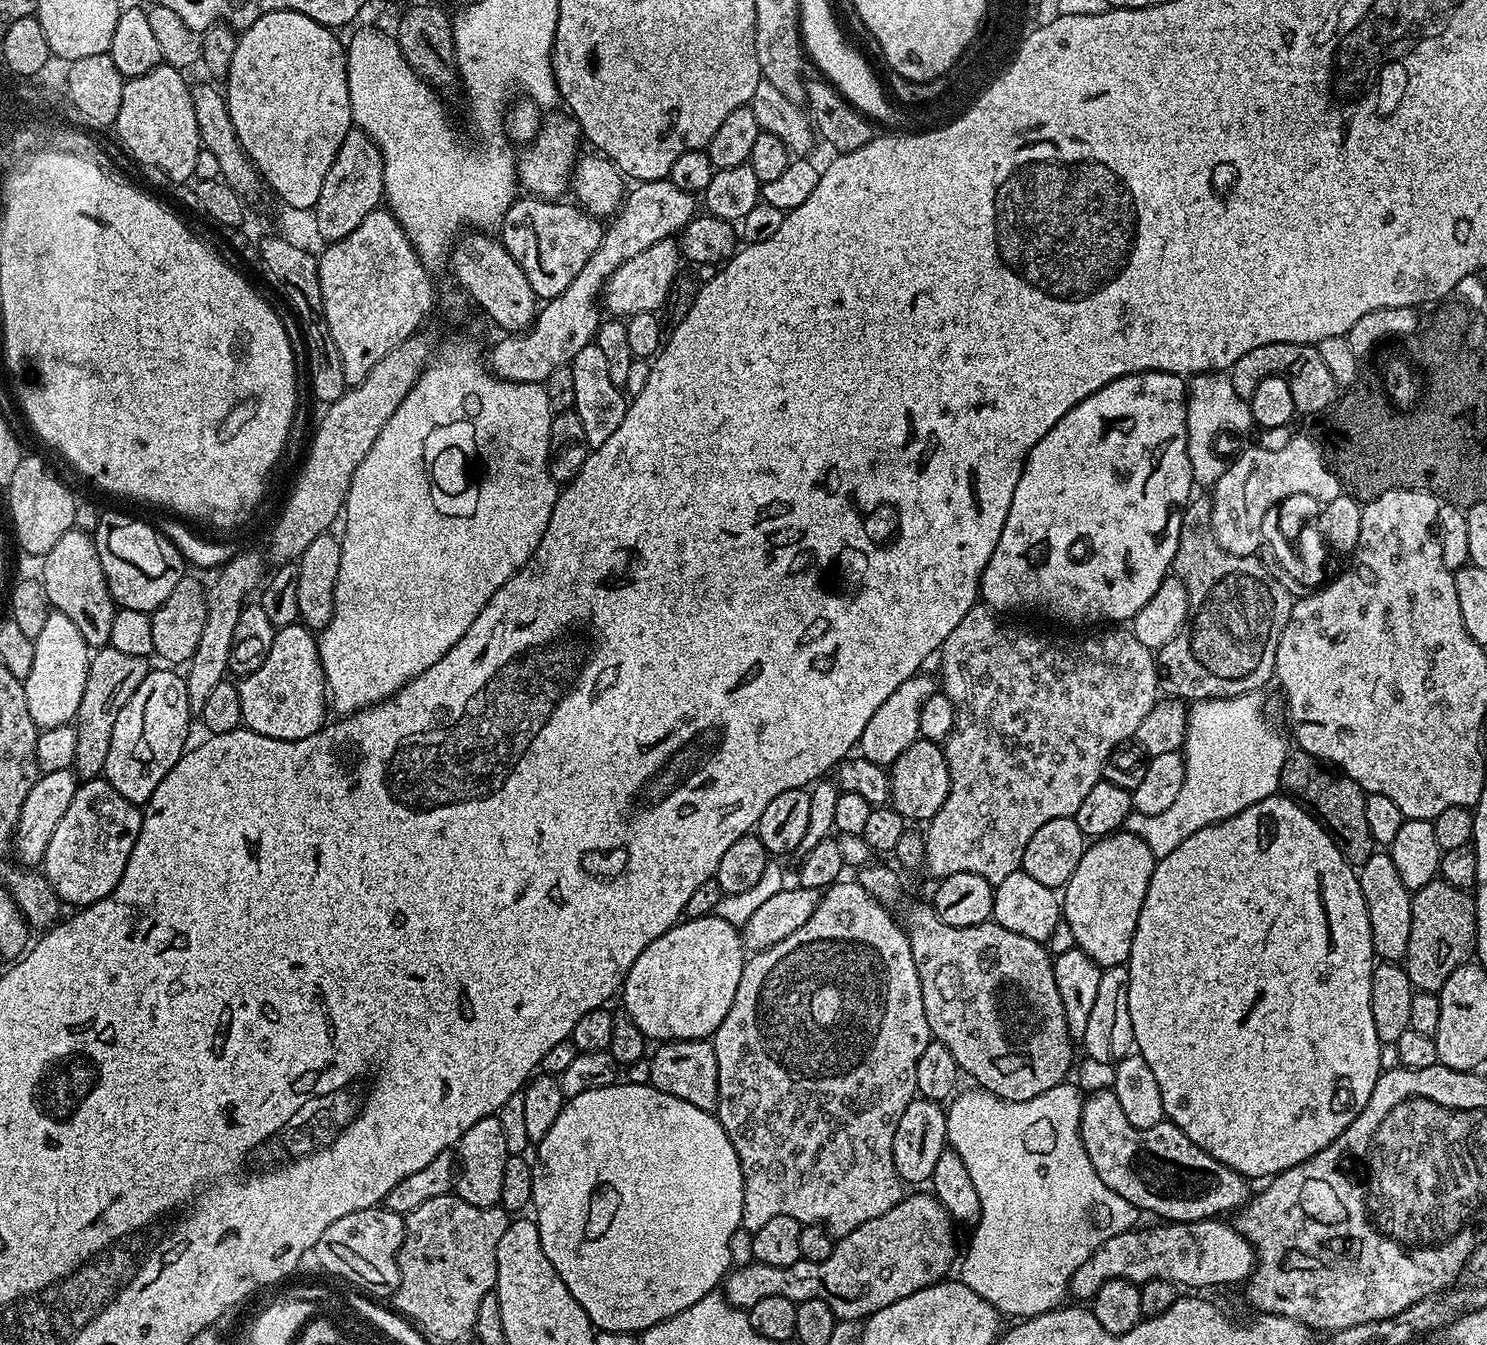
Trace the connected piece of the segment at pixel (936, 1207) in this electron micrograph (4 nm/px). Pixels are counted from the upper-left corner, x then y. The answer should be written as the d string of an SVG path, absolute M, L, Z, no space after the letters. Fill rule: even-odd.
M920 1190L917 1196L905 1195L886 1214L862 1222L858 1230L839 1237L833 1243L830 1258L826 1262L799 1260L790 1266L766 1266L750 1263L733 1267L722 1284L722 1295L734 1307L741 1310L753 1308L762 1298L790 1298L797 1302L802 1300L821 1300L830 1306L830 1310L840 1322L863 1322L878 1310L906 1298L923 1288L930 1288L941 1283L953 1271L956 1256L956 1232L951 1214L937 1202L935 1196Z

